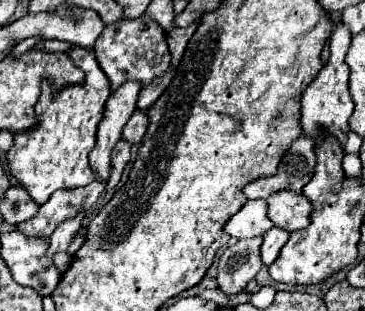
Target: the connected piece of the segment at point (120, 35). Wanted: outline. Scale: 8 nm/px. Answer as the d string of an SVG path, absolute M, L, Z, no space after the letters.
M124 17L112 25L106 25L102 35L94 43L94 53L102 71L112 83L112 91L116 91L126 81L138 81L142 87L146 87L148 83L152 83L152 79L164 75L170 67L166 33L150 17L138 17L138 19Z

